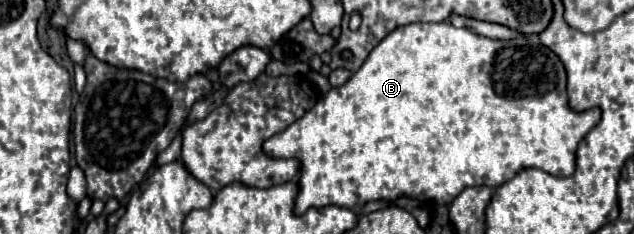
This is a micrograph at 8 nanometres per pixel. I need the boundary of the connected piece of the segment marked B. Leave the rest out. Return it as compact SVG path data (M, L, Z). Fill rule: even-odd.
M417 22L417 24L407 24L399 26L393 32L389 32L367 56L363 66L339 88L331 88L303 118L287 126L283 132L275 134L263 144L263 150L273 156L273 158L297 158L301 162L301 172L299 172L299 196L295 202L295 212L303 214L307 208L315 206L345 206L345 208L355 208L357 202L361 204L371 202L371 200L395 200L399 196L413 196L417 200L425 200L431 204L451 204L463 188L469 186L491 186L497 188L503 182L511 180L519 170L523 168L539 168L545 170L553 176L571 176L575 172L575 152L577 144L587 136L587 132L601 120L601 110L599 108L589 108L583 112L577 112L569 106L567 92L565 92L567 76L563 62L559 56L543 46L537 36L525 38L509 38L509 40L493 40L485 38L481 34L475 34L467 28L455 28L449 22Z

